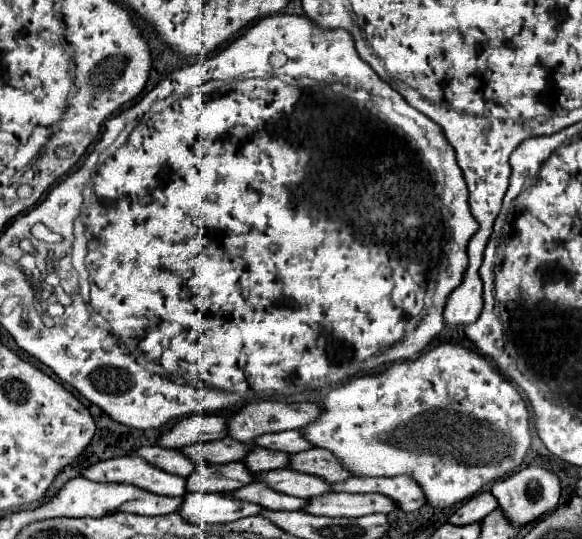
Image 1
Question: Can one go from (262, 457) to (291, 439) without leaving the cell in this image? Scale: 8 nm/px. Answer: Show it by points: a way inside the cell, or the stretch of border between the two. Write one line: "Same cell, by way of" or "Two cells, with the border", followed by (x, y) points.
Two cells, with the border (257, 447), (279, 450), (291, 455)

